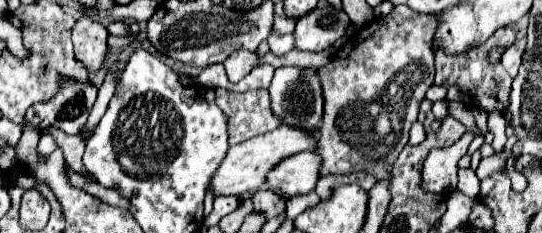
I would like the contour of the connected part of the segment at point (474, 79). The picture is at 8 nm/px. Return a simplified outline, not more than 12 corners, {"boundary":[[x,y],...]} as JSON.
{"boundary":[[500,27],[468,51],[436,51],[436,85],[468,109],[504,113],[512,77],[490,63],[516,33]]}

